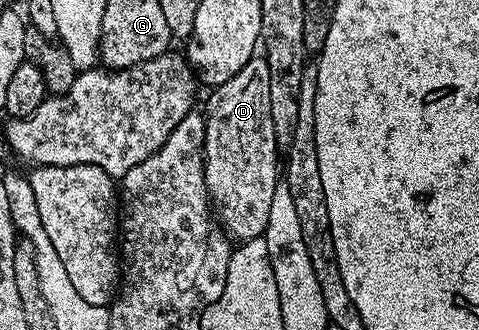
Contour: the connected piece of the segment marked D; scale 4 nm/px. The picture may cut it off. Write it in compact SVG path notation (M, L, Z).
M256 55L223 85L210 90L211 98L205 108L205 143L203 144L203 174L213 217L224 234L242 243L254 237L263 237L267 232L269 207L273 203L276 187L281 183L281 147L275 138L273 115L269 111L269 63L266 57Z

